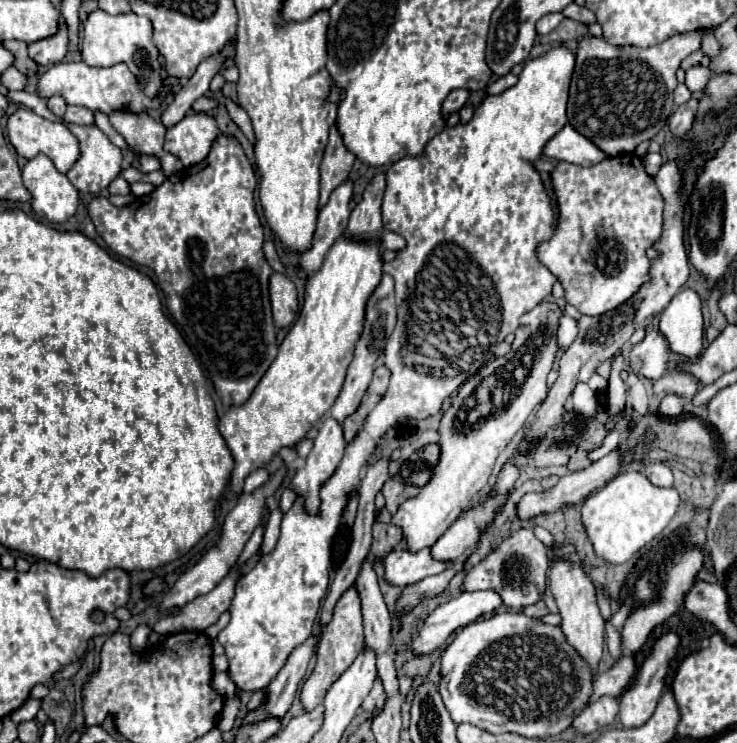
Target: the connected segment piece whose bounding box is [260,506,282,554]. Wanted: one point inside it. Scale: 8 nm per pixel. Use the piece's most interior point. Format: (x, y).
(273, 529)

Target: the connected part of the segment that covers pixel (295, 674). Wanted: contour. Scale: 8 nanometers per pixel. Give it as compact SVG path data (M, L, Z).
M310 636L304 644L300 644L288 658L286 666L280 670L280 674L268 684L266 690L266 700L252 710L250 714L246 714L244 724L258 724L266 718L284 718L284 714L288 712L288 708L292 706L294 694L296 694L296 684L300 684L300 680L304 678L308 660L312 656L316 638Z

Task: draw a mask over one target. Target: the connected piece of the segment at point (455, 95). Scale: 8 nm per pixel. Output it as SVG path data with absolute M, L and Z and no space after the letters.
M452 90L452 92L448 94L448 98L444 100L444 116L448 116L450 112L460 110L460 108L466 104L468 96L470 96L468 90Z

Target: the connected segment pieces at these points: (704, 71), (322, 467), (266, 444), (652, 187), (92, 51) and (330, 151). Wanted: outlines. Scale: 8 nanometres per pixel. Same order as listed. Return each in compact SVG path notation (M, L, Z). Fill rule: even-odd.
M692 67L685 71L685 84L691 92L701 91L711 78L707 67Z
M326 416L318 426L318 434L314 438L314 448L306 458L304 468L300 468L292 478L292 490L306 498L306 510L316 514L320 500L318 488L334 474L342 456L344 456L344 432L342 424L332 416Z
M342 236L326 254L322 268L308 278L300 316L292 326L292 330L288 332L288 336L282 340L278 356L274 358L274 362L254 388L252 396L240 406L230 406L228 412L218 422L220 434L224 436L236 460L230 486L226 492L228 498L242 494L244 480L250 472L264 468L280 452L280 448L296 446L316 426L316 422L320 422L326 416L326 410L332 408L334 400L342 390L346 368L354 356L354 344L360 336L364 322L364 306L372 290L378 286L380 276L382 276L382 258L378 242L352 242Z
M624 154L624 156L616 156L616 158L606 158L604 162L600 162L600 164L596 164L596 166L590 166L590 168L576 166L576 164L568 164L568 162L558 162L556 170L552 172L552 184L554 184L554 192L556 192L556 196L558 196L558 208L560 208L560 216L558 216L558 218L560 218L560 220L558 220L558 226L556 226L556 234L554 234L554 236L552 236L548 242L542 242L542 244L538 246L538 258L540 258L540 262L542 262L542 264L544 264L544 266L546 266L546 268L548 268L548 270L550 270L550 272L552 272L552 274L558 278L558 280L560 280L560 284L564 286L564 290L566 290L566 296L564 296L564 298L566 298L566 302L574 304L574 306L576 306L576 308L578 308L582 314L600 316L600 314L604 314L604 312L608 312L608 310L614 310L614 308L618 308L620 304L624 304L626 300L630 300L630 298L632 298L632 296L634 296L634 294L636 294L636 292L642 288L642 284L650 282L650 258L646 256L646 250L648 250L648 248L652 248L652 246L654 246L654 244L660 240L660 236L662 236L662 220L664 220L664 218L662 218L662 210L664 210L664 198L662 198L662 194L656 190L656 184L654 184L654 180L652 180L652 176L648 176L648 174L646 174L646 170L644 170L644 166L642 166L642 160L640 160L636 154ZM600 242L604 242L604 244L602 244L602 248L600 248L600 252L598 252L598 266L600 266L600 268L598 268L598 266L596 266L596 246L600 246ZM616 242L620 242L620 246L624 246L624 270L620 270L620 274L616 274L616 278L608 278L608 274L604 274L604 272L606 272L606 254L622 254L622 248L620 248Z
M94 10L82 30L82 60L88 66L114 66L118 62L126 62L134 74L140 74L144 78L144 90L148 94L156 94L160 90L160 64L158 64L158 50L152 42L152 24L146 16L138 16L134 12L130 14L118 14L110 16L104 10Z
M336 126L330 128L330 140L320 164L320 202L318 208L322 210L330 198L330 194L348 180L348 174L352 170L356 156L348 152L342 144L342 138L336 130Z

